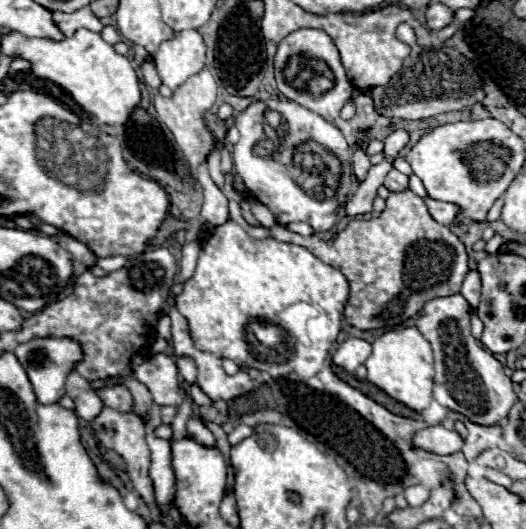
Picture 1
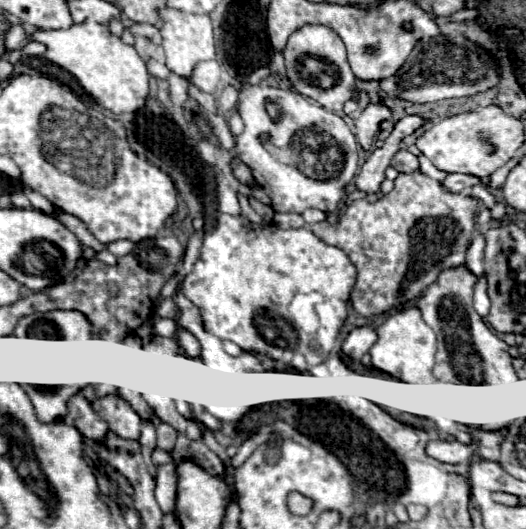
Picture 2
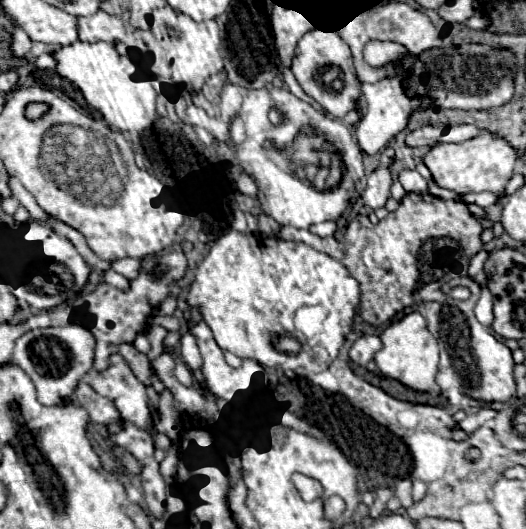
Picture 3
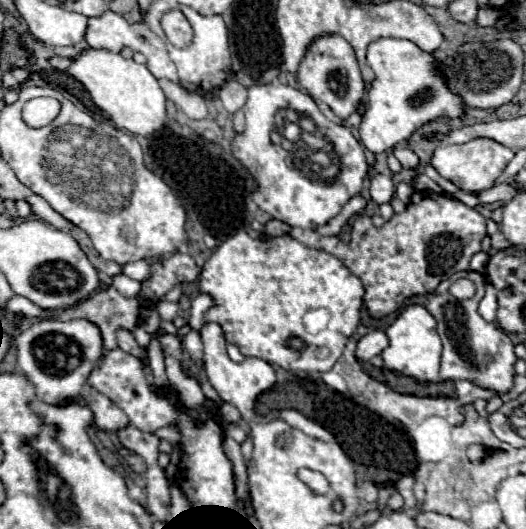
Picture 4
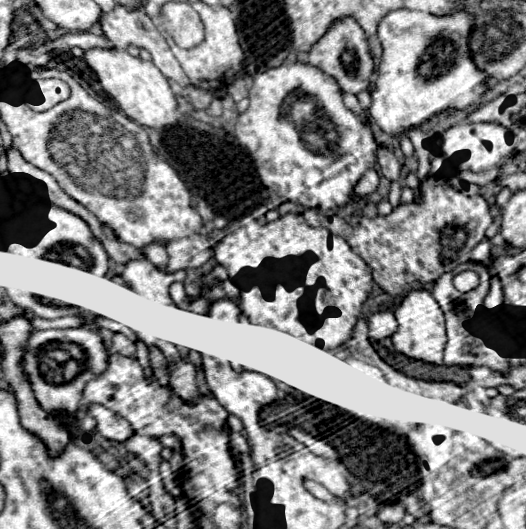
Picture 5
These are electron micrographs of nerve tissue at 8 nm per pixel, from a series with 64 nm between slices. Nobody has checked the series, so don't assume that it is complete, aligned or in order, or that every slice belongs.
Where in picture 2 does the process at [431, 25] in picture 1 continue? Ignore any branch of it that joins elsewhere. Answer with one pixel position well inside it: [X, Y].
[443, 4]

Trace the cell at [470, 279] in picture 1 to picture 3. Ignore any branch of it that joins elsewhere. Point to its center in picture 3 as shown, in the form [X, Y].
[475, 271]

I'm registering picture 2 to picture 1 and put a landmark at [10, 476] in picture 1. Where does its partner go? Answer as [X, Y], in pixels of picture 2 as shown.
[9, 491]

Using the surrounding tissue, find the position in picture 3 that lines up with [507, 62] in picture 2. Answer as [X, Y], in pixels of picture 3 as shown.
[506, 74]

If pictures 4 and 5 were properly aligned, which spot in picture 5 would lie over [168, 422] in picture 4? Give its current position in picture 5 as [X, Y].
[167, 427]

